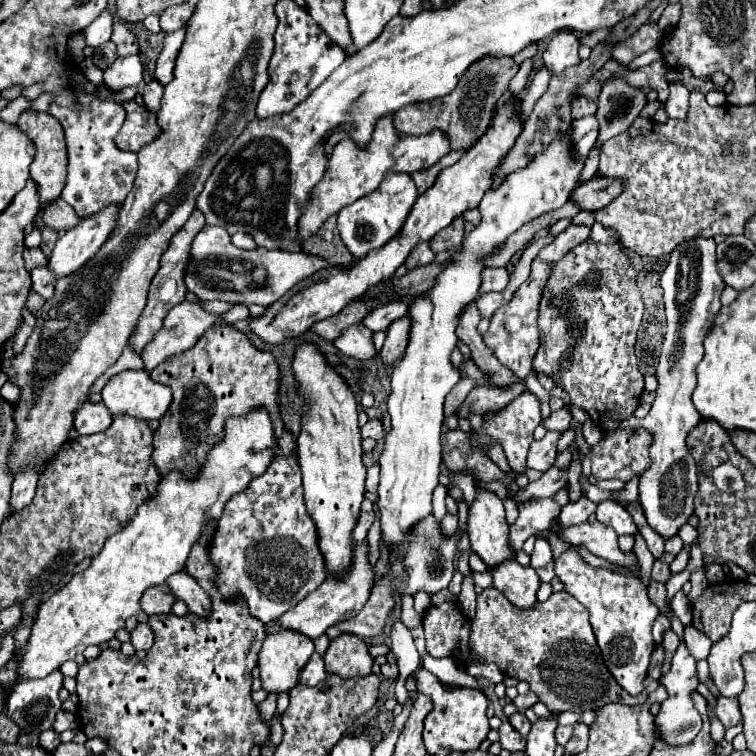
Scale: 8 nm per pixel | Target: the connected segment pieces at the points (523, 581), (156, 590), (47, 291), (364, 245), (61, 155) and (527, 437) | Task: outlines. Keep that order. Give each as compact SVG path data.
M505 560L497 564L493 570L493 586L503 592L515 606L531 608L537 598L535 592L539 588L539 576L533 568L523 568L517 560Z
M159 584L159 586L151 586L147 594L141 596L141 610L149 616L169 614L173 602L175 602L175 596L169 592L169 588L165 584Z
M37 266L35 270L31 270L31 280L33 280L33 290L37 290L43 298L51 298L53 290L55 290L55 274L49 270L49 266Z
M387 174L385 182L375 192L345 206L337 214L337 228L341 240L345 242L353 258L363 258L369 250L385 246L401 230L415 200L417 200L417 188L409 174Z
M25 110L21 114L17 126L27 136L31 136L31 140L35 142L35 148L37 148L35 160L31 164L31 178L37 182L41 202L45 204L49 200L55 200L61 194L61 190L65 186L65 180L67 180L67 150L65 150L65 132L63 132L61 122L55 116L47 114L47 112Z
M525 392L521 394L519 398L515 398L507 408L503 408L501 412L497 414L491 414L485 418L485 430L475 434L471 444L479 446L479 448L485 448L489 450L489 444L495 440L503 446L505 450L505 456L509 460L509 466L513 470L519 470L519 472L525 472L525 458L527 458L527 450L533 442L533 430L541 424L541 414L539 414L539 400L533 392Z

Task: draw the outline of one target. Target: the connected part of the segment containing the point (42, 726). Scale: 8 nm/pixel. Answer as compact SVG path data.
M55 670L41 680L27 680L15 684L7 698L7 716L25 734L39 734L53 726L55 714L61 708L59 688L63 676Z

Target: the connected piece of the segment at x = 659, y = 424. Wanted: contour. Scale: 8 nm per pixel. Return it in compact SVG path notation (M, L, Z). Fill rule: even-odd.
M693 238L691 242L677 246L671 252L671 260L661 276L661 288L665 292L667 332L655 372L659 382L655 402L643 420L632 421L631 417L620 423L607 422L605 428L600 430L645 428L653 434L651 468L639 480L639 502L645 510L649 526L663 538L669 538L675 536L691 516L693 498L697 494L697 466L685 446L685 438L701 420L691 402L691 394L697 384L695 366L703 358L703 338L721 308L719 296L725 288L717 272L715 242L711 238Z

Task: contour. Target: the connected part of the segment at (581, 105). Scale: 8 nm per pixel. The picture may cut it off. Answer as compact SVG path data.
M577 96L577 98L573 98L571 100L571 116L573 118L583 118L583 116L593 116L595 114L595 110L597 110L597 104L593 102L593 100L589 100L589 98L581 98L581 96Z

